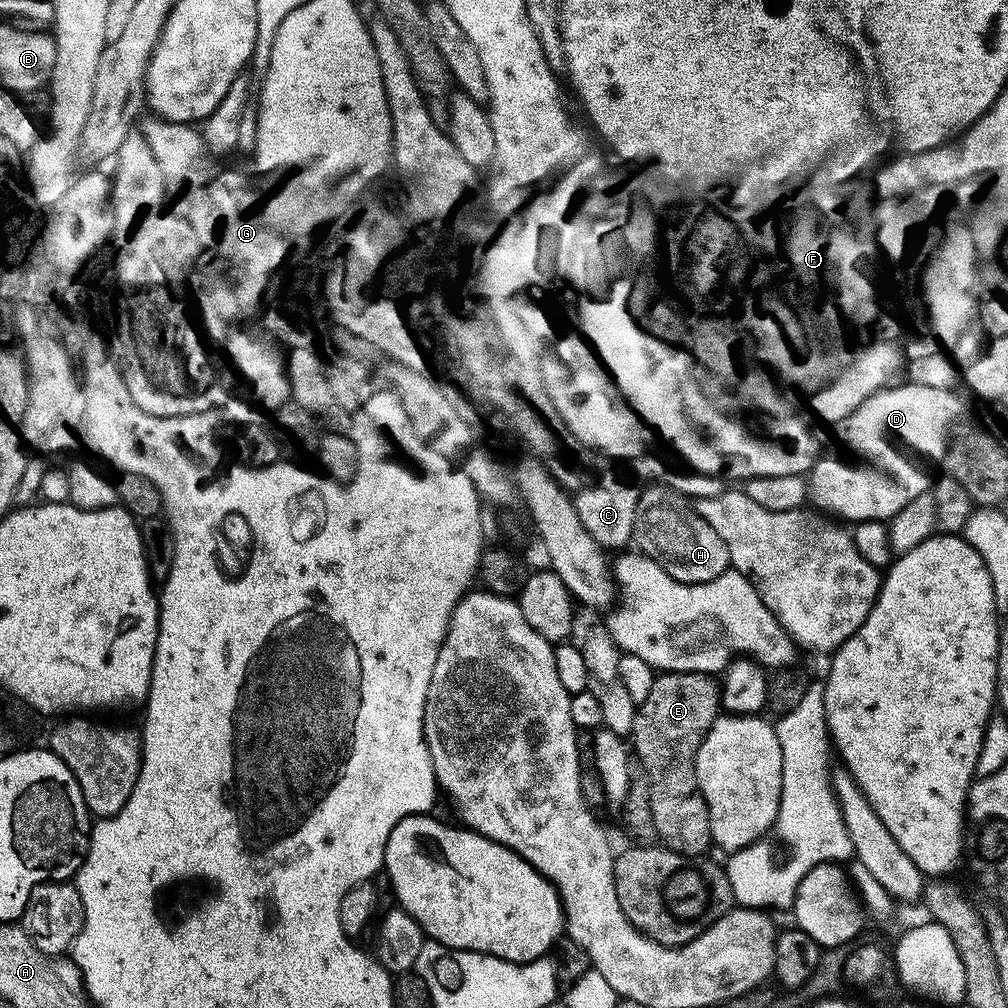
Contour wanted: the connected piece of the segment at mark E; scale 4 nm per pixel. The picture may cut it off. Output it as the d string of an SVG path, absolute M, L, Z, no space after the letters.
M665 672L657 675L650 686L650 692L636 709L630 733L630 744L634 749L635 759L648 775L648 785L652 791L650 810L654 810L654 826L658 826L659 843L689 858L702 855L712 844L708 807L696 786L695 761L704 735L722 712L721 685L712 680L715 679L703 672Z

